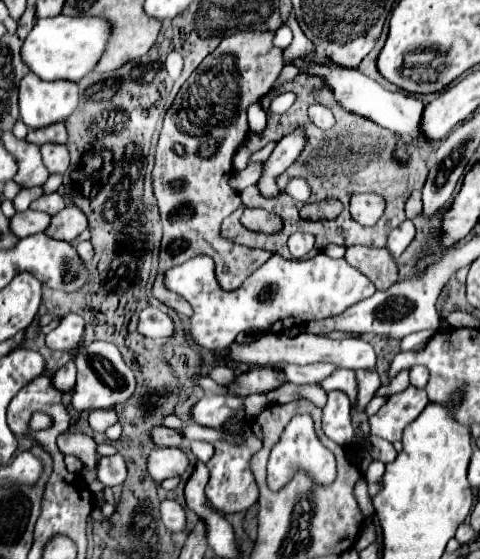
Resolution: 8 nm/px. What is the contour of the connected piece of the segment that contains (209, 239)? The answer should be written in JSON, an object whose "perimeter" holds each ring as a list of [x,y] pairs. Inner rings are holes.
{"perimeter":[[[245,30],[245,32],[227,36],[189,76],[189,80],[179,90],[173,106],[169,108],[163,120],[163,128],[157,144],[155,168],[153,168],[153,188],[155,188],[155,198],[157,198],[161,220],[163,220],[163,242],[161,242],[159,270],[153,286],[153,296],[187,318],[193,316],[191,312],[193,308],[179,294],[165,290],[165,272],[169,270],[169,266],[187,262],[187,258],[193,258],[197,254],[209,254],[213,256],[217,266],[219,286],[223,290],[235,290],[253,270],[257,270],[265,260],[273,256],[273,252],[269,250],[247,248],[247,246],[229,242],[227,238],[221,236],[221,222],[241,206],[239,192],[235,192],[229,186],[229,180],[233,176],[233,154],[247,140],[247,108],[261,94],[278,87],[282,82],[293,80],[299,74],[299,68],[293,64],[286,65],[282,71],[281,68],[277,68],[275,72],[273,66],[275,64],[281,66],[281,48],[275,48],[273,38],[275,38],[275,32],[263,32],[263,30]],[[279,72],[281,73],[273,85],[273,74],[279,74]]]}

